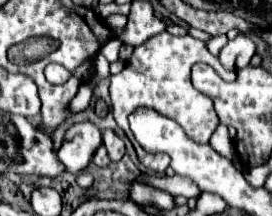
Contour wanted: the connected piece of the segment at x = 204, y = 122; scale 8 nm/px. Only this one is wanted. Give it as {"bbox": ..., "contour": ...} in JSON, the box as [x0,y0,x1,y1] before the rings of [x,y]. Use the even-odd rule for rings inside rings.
{"bbox":[110,33,236,173],"contour":[[[160,33],[154,35],[152,39],[148,39],[146,43],[138,45],[134,49],[134,53],[130,55],[126,67],[117,75],[110,77],[110,85],[118,85],[118,89],[112,89],[110,97],[112,97],[112,115],[116,119],[116,123],[124,129],[124,133],[130,137],[132,145],[138,159],[144,167],[150,167],[156,173],[164,173],[168,167],[168,155],[164,153],[146,153],[134,139],[130,127],[128,127],[128,115],[138,109],[138,107],[152,107],[154,111],[158,111],[160,115],[166,115],[174,121],[178,121],[186,135],[192,137],[198,143],[208,143],[214,129],[218,127],[218,115],[212,107],[210,97],[202,95],[200,91],[196,91],[190,83],[190,69],[194,63],[208,63],[214,67],[214,71],[224,79],[224,81],[234,81],[236,73],[228,71],[220,65],[220,61],[206,49],[204,41],[198,41],[190,35],[184,37],[174,37],[170,33]]]}

